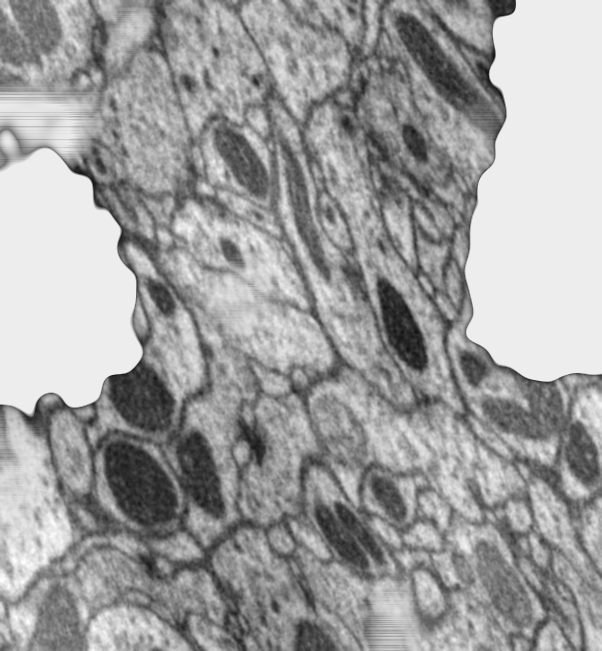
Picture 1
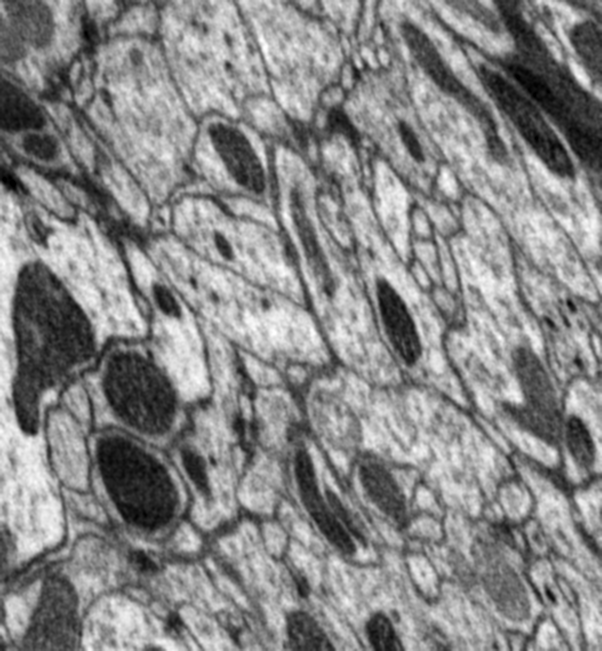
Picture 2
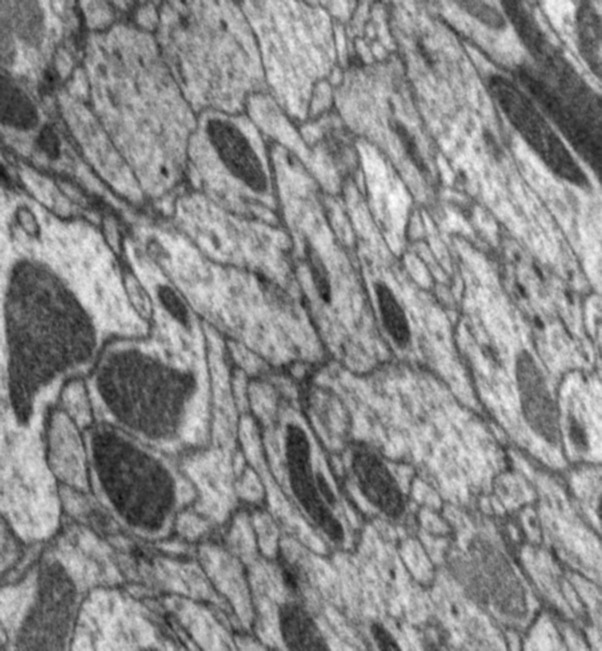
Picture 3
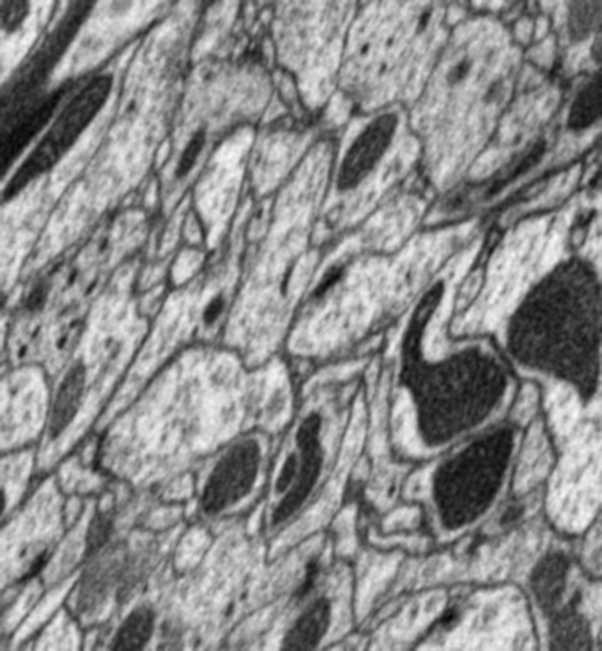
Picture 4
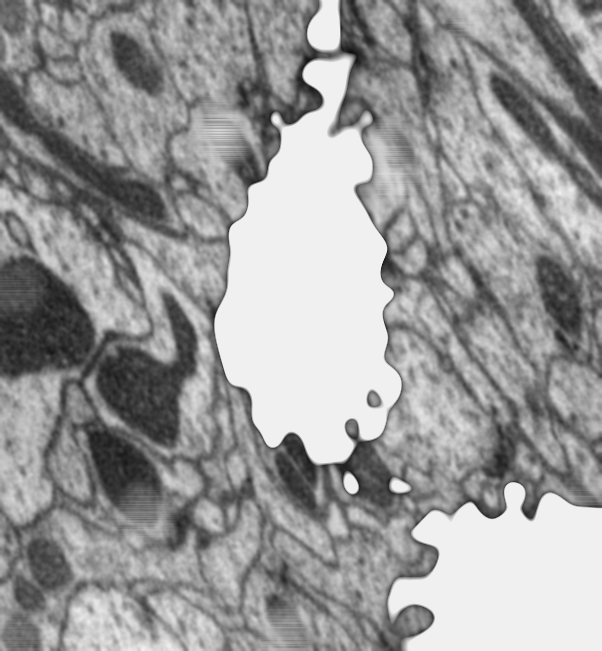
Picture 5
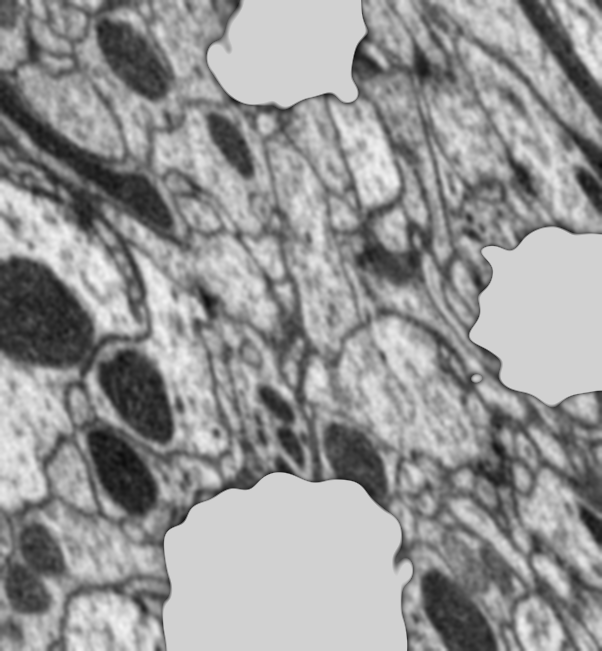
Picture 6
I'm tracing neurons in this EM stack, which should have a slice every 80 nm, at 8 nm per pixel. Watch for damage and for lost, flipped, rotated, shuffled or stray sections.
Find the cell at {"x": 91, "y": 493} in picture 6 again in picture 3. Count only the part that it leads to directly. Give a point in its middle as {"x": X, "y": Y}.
{"x": 69, "y": 457}

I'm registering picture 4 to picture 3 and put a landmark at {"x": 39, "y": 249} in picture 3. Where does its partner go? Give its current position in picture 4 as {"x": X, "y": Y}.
{"x": 562, "y": 249}

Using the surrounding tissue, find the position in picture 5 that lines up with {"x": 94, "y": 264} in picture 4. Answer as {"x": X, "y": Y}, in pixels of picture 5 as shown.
{"x": 507, "y": 264}

